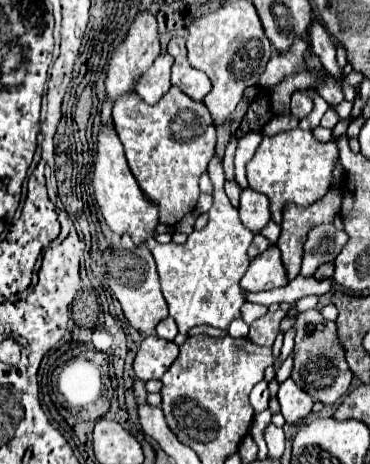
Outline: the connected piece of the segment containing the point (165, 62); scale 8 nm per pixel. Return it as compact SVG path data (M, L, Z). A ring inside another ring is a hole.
M161 54L155 60L155 64L141 76L137 84L137 94L145 100L145 104L155 104L167 94L167 90L171 88L171 66L173 66L173 56Z

